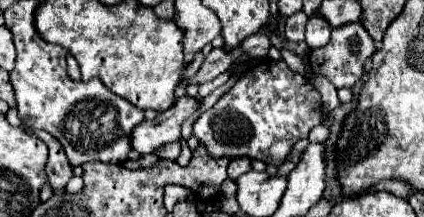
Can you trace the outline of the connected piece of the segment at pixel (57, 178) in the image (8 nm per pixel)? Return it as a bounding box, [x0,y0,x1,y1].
[34,131,72,193]

